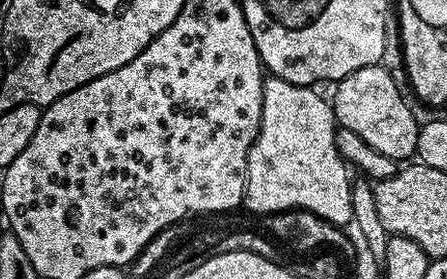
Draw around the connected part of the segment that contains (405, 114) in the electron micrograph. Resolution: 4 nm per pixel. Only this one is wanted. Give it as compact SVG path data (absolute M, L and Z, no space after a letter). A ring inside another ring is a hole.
M381 64L363 66L349 76L336 81L337 88L331 95L333 119L340 127L359 134L367 146L387 154L387 158L398 162L408 161L417 155L417 133L419 119L409 109L397 80ZM409 156L409 157L408 157Z

